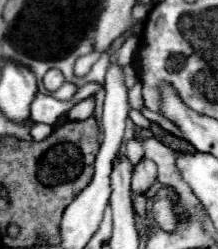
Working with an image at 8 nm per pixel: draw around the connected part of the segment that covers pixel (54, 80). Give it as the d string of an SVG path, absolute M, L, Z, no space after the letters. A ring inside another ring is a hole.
M51 68L51 70L45 74L43 84L45 84L45 88L47 88L47 90L57 90L57 88L63 84L63 74L61 74L59 70Z

